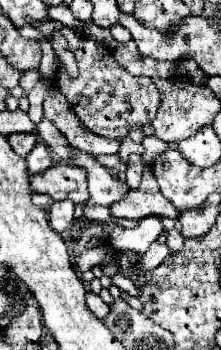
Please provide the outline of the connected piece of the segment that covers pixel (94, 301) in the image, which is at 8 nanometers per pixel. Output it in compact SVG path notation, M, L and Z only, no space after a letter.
M89 293L89 295L87 295L87 307L89 307L99 319L105 319L107 313L109 313L109 305L107 305L99 295L95 295L95 293Z

